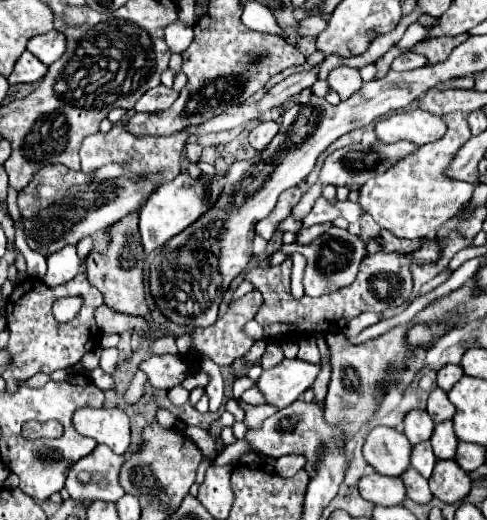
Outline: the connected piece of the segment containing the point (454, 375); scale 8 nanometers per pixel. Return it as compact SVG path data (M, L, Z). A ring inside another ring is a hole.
M447 364L443 366L439 372L437 372L437 384L441 390L449 392L461 378L463 378L463 368L457 366L457 364Z

